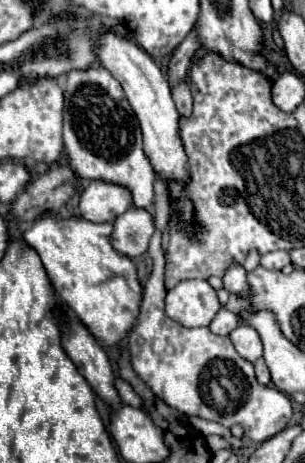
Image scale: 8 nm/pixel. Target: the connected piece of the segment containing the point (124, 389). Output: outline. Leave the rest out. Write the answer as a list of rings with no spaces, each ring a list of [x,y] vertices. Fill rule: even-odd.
[[[117,377],[117,379],[115,379],[115,389],[117,389],[117,393],[119,393],[119,397],[121,397],[121,401],[123,401],[123,403],[133,405],[133,407],[141,407],[139,397],[135,395],[133,387],[131,387],[129,383],[125,383],[121,377]]]

